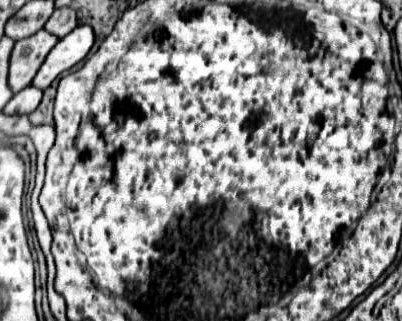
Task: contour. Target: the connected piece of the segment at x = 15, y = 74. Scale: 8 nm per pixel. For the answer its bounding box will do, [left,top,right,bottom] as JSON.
[9,30,57,92]

